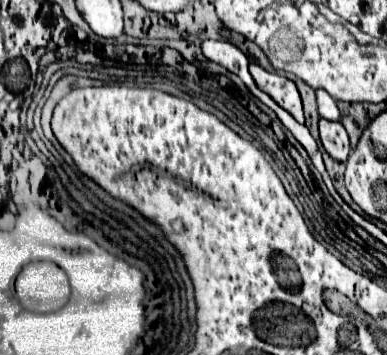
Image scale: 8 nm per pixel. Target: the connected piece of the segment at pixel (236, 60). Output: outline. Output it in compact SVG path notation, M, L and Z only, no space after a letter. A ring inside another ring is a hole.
M204 40L204 42L202 42L202 54L204 54L208 60L212 60L212 62L216 62L216 64L228 68L230 72L238 74L252 94L254 94L254 92L264 94L262 90L258 90L258 86L254 84L254 80L252 80L252 76L250 76L250 72L248 72L248 58L246 58L244 52L240 52L234 44L224 42L224 40Z

